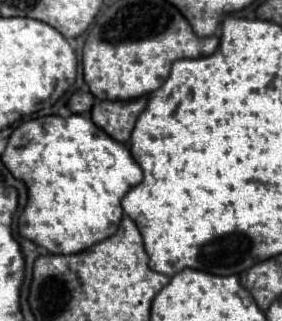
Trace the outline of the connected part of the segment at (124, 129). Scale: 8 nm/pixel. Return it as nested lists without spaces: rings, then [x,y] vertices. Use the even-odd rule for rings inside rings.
[[[139,97],[133,101],[95,101],[91,109],[91,121],[103,127],[119,143],[127,143],[139,113],[145,109],[147,99]]]

